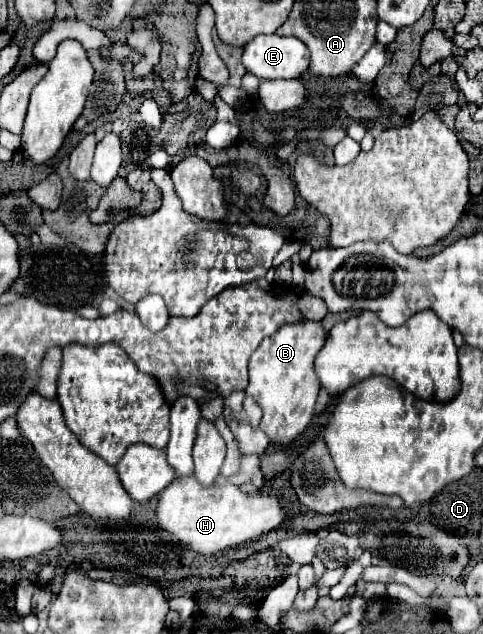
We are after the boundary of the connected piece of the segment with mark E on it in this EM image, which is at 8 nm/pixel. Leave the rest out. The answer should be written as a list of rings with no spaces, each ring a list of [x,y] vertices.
[[[257,36],[243,50],[243,66],[259,80],[293,80],[307,72],[309,50],[293,36]]]

